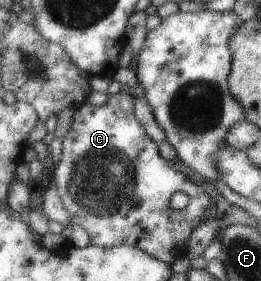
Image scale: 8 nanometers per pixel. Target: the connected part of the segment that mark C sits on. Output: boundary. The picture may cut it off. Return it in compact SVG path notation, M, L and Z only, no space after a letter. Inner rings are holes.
M128 88L108 95L104 105L92 105L86 101L76 109L70 130L62 138L60 162L48 172L54 174L63 206L71 217L70 224L82 227L88 233L90 243L107 248L117 245L137 247L170 265L186 254L186 242L200 221L215 217L215 201L196 182L176 170L170 160L160 155L156 143L134 116L135 98ZM177 191L190 197L188 205L181 210L169 207L170 197Z

